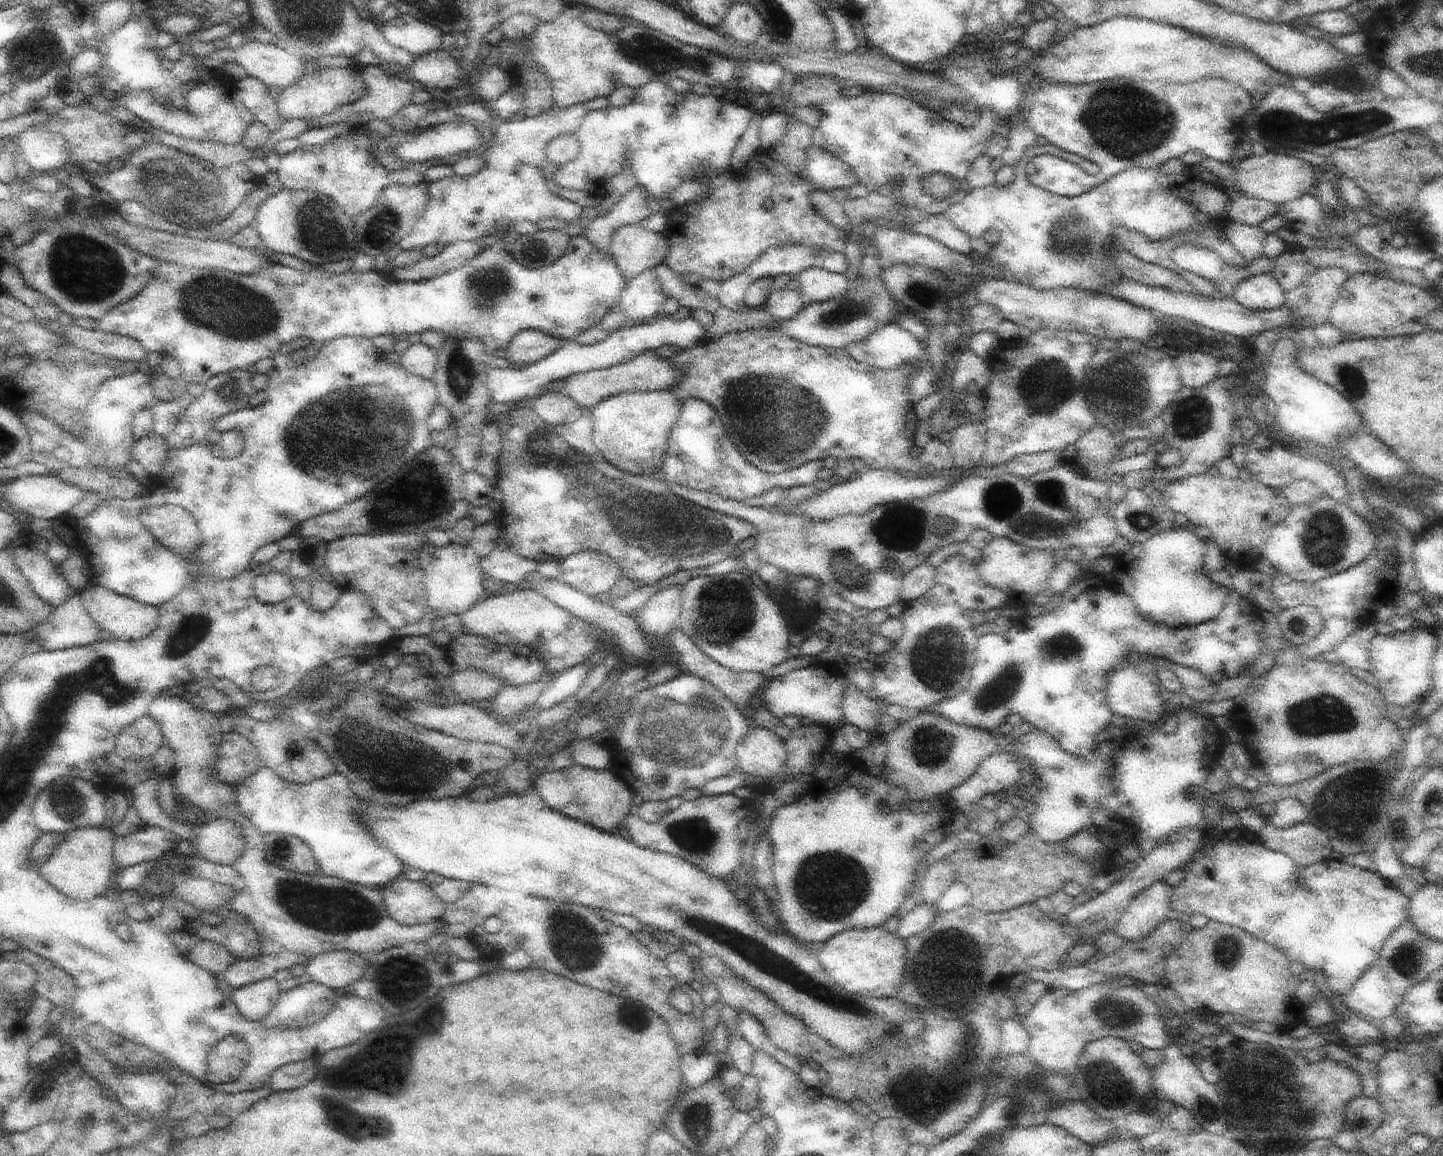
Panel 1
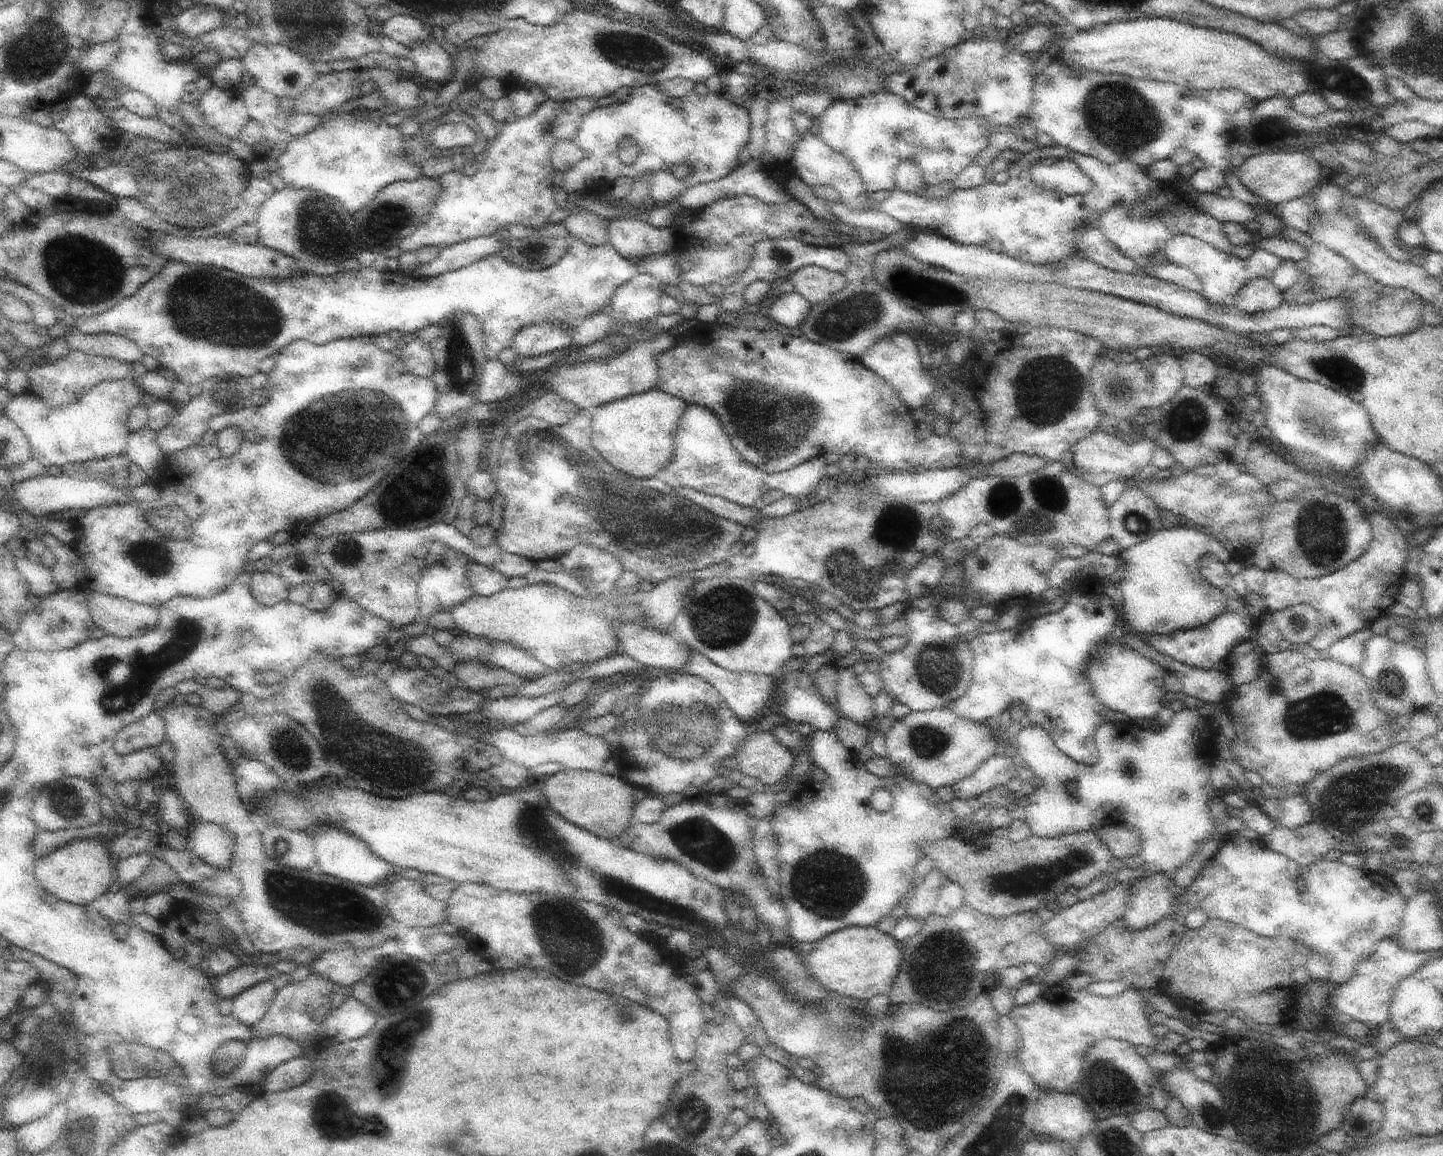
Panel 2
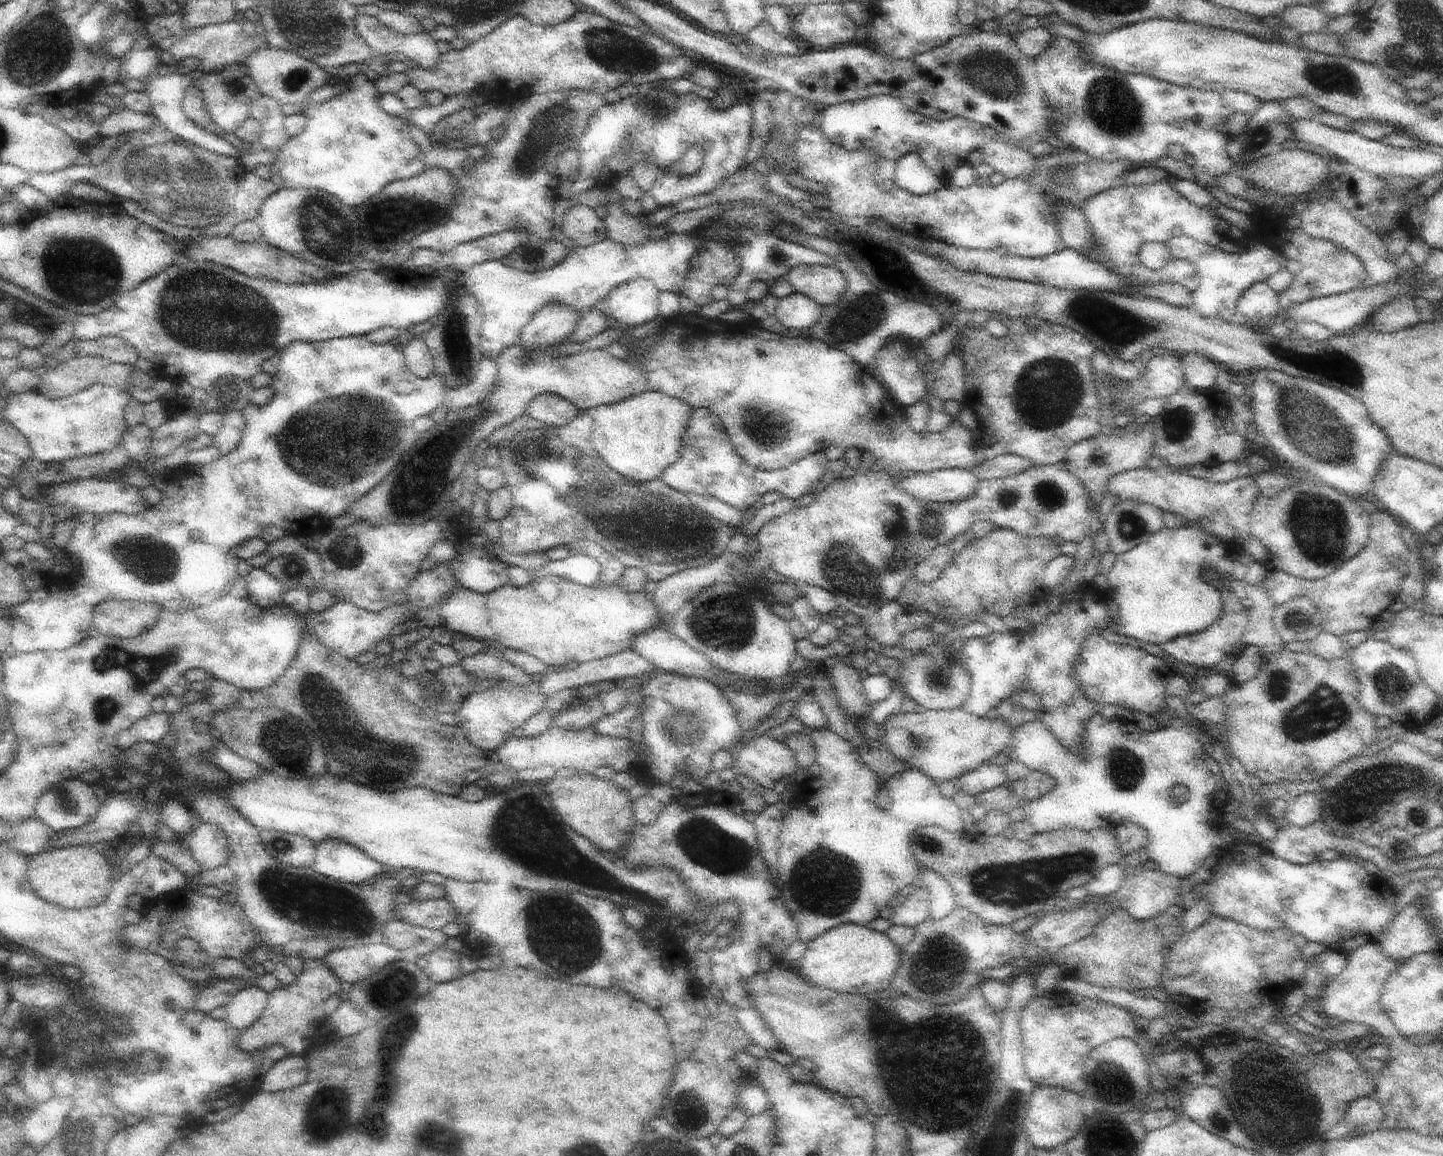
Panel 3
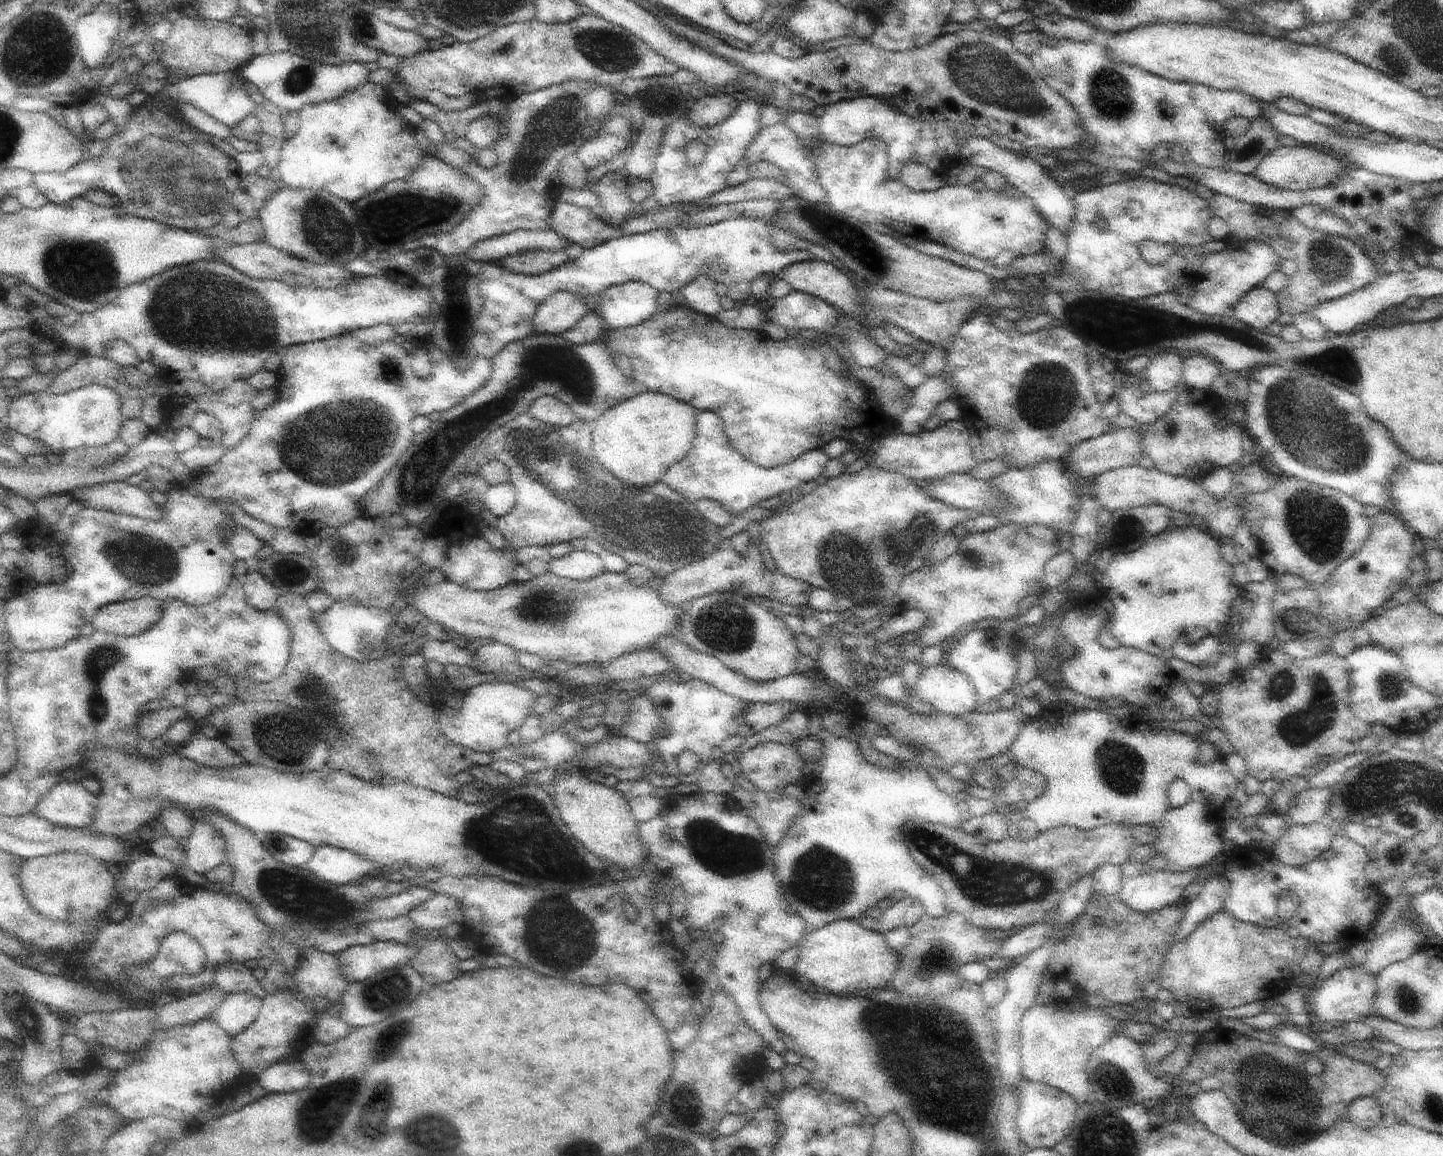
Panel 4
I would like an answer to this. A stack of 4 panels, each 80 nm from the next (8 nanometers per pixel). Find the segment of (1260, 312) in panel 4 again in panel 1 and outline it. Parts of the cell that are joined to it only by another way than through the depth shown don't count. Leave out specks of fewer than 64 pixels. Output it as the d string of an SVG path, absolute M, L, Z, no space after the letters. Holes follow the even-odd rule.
M1272 272L1244 280L1234 292L1234 301L1247 310L1270 311L1281 308L1286 292Z

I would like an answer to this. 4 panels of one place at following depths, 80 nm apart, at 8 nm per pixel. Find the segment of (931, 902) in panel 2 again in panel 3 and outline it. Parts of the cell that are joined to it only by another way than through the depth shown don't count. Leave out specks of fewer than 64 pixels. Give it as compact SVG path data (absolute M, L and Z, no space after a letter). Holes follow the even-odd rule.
M918 887L902 903L886 913L892 925L917 927L931 916L931 892L926 887Z

